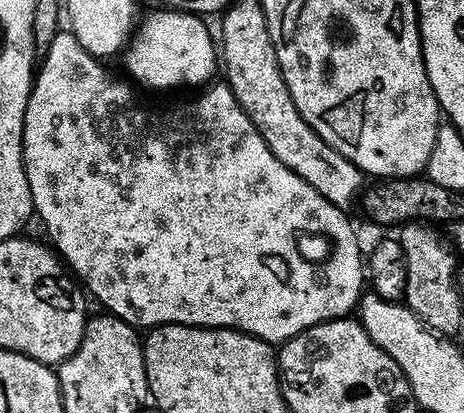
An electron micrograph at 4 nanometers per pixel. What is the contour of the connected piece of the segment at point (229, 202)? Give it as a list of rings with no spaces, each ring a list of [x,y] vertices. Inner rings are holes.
[[[58,31],[55,39],[51,39],[47,55],[36,70],[29,102],[25,108],[21,140],[23,167],[31,191],[34,214],[38,218],[41,216],[41,221],[49,232],[48,240],[52,248],[59,254],[62,262],[76,274],[92,300],[94,297],[101,307],[115,317],[122,317],[127,324],[134,327],[203,325],[206,329],[237,329],[240,333],[250,333],[252,337],[270,343],[290,341],[295,335],[319,324],[320,321],[349,317],[352,309],[354,312],[358,308],[363,296],[361,284],[364,286],[367,281],[367,265],[363,260],[363,249],[361,253],[360,247],[357,246],[357,233],[349,222],[350,214],[323,199],[323,195],[319,195],[315,187],[311,187],[303,178],[295,175],[295,171],[279,163],[279,159],[275,159],[271,147],[267,147],[265,140],[257,134],[255,123],[251,123],[243,107],[239,107],[228,84],[210,84],[198,92],[202,93],[194,101],[177,105],[174,109],[145,110],[133,94],[134,86],[128,80],[125,82],[112,77],[101,65],[104,64],[82,47],[72,31]],[[305,232],[322,233],[323,236],[329,237],[330,243],[333,244],[329,258],[322,265],[313,266],[301,254],[301,249],[297,246],[297,233]]]

